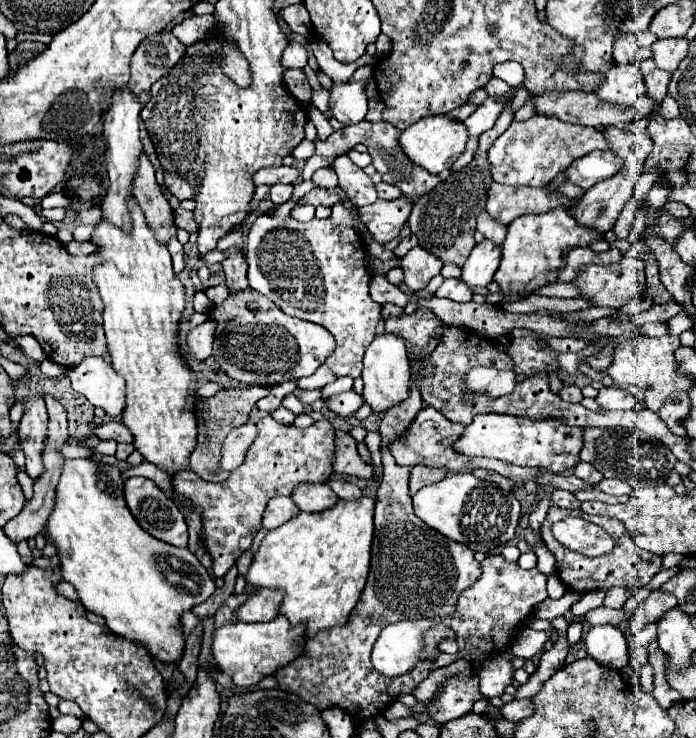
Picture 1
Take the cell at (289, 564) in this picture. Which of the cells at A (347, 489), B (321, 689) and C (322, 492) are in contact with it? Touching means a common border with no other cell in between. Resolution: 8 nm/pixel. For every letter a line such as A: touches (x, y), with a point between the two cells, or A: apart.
A: touches (350, 499)
B: touches (366, 579)
C: touches (319, 510)

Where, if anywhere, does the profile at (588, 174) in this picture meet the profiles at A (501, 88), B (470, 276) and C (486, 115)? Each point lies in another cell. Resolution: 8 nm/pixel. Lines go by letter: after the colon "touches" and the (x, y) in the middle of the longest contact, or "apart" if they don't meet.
A: apart
B: apart
C: apart

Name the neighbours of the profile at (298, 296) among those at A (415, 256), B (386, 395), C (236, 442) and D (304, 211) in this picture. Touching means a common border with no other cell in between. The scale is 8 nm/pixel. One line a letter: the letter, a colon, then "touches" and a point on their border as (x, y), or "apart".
A: apart
B: touches (364, 355)
C: apart
D: touches (303, 221)

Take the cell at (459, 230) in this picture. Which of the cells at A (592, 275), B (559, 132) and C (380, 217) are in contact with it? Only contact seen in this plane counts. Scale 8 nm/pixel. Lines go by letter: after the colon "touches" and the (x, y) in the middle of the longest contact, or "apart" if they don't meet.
A: apart
B: touches (490, 147)
C: touches (410, 212)

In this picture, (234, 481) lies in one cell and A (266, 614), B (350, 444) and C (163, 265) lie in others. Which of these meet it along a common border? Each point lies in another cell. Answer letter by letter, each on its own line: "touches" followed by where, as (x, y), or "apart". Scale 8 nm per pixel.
A: apart
B: touches (333, 453)
C: touches (179, 472)

